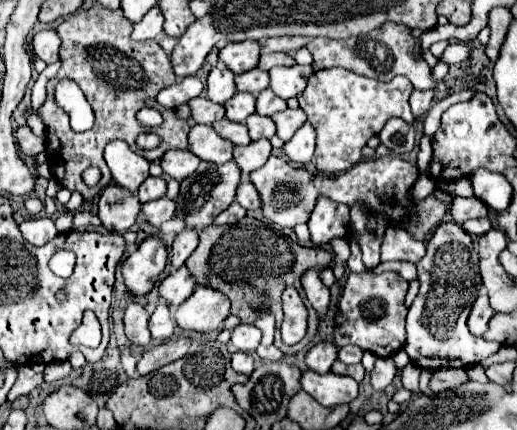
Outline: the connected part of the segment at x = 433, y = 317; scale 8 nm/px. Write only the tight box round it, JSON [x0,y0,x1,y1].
[405,220,501,370]

